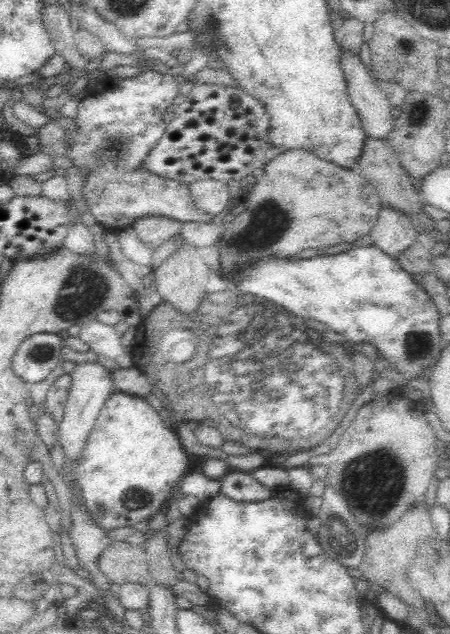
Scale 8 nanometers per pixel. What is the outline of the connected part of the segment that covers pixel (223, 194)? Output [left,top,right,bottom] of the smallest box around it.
[189,179,230,216]

